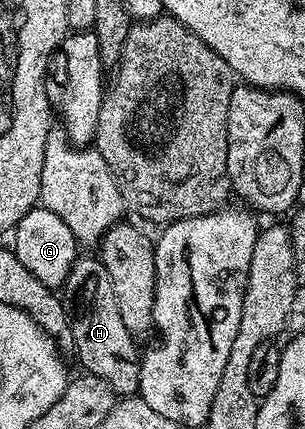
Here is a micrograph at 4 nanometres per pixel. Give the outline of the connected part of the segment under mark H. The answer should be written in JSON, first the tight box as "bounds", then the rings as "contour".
{"bounds":[61,254,141,397],"contour":[[[86,254],[80,255],[71,267],[71,276],[61,292],[69,301],[71,344],[83,363],[82,371],[86,375],[101,378],[101,382],[114,390],[116,397],[134,397],[141,382],[141,348],[135,345],[138,344],[136,337],[125,330],[125,321],[121,319],[117,307],[117,297],[113,295],[113,281],[109,278],[109,270],[105,270],[102,259],[95,257],[94,260]]]}

